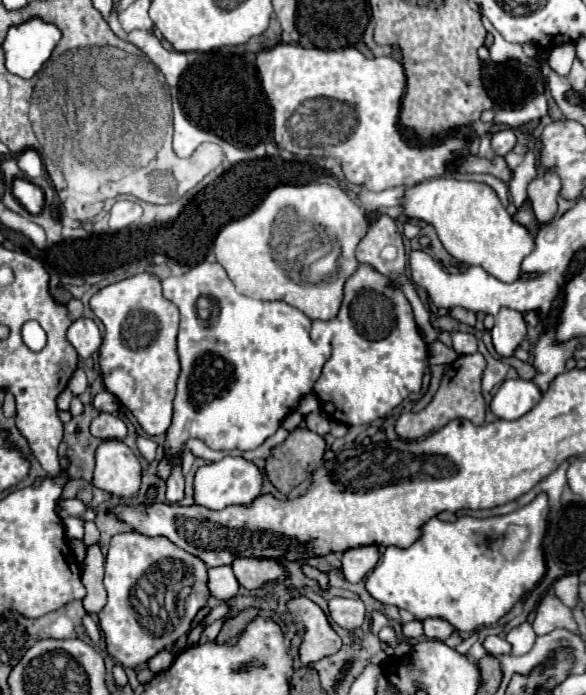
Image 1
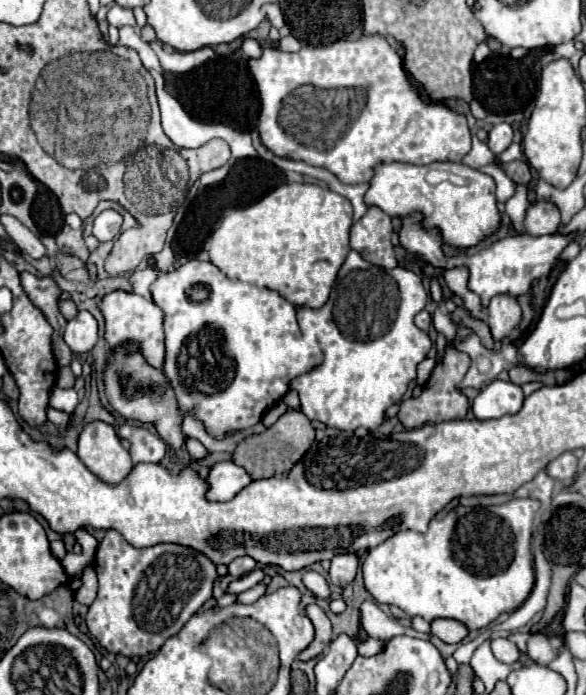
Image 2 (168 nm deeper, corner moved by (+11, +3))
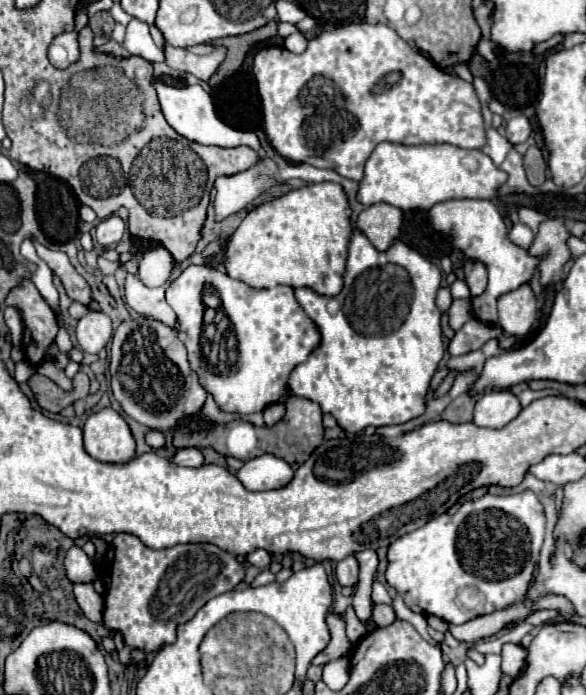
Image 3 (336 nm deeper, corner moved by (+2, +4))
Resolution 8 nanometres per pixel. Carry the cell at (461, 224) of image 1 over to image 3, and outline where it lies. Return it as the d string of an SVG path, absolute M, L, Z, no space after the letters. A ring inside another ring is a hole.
M382 142L376 146L366 162L364 178L358 190L358 202L372 206L390 202L400 210L414 210L414 206L434 206L450 198L494 198L508 176L494 166L494 162L480 150L462 150L452 144L424 144L402 146Z

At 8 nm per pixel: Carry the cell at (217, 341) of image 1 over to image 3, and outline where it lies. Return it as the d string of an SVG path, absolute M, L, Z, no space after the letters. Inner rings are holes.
M192 264L176 280L172 280L166 290L166 302L176 312L176 332L188 350L190 368L198 374L198 380L214 398L218 408L230 414L262 412L268 404L284 398L288 394L290 370L306 362L306 358L314 350L318 350L322 340L322 336L318 334L318 326L314 326L314 322L306 316L290 286L256 290L206 264Z

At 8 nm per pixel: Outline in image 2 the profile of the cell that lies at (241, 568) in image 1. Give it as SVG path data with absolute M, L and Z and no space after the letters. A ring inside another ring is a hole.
M237 557L229 563L229 573L233 577L243 577L243 575L251 573L255 569L255 565L257 565L257 561L251 557Z

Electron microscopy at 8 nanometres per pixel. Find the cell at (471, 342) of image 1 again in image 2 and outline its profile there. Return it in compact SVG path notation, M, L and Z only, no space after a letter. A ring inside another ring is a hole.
M437 307L435 313L433 313L433 325L435 325L435 329L437 329L439 333L443 333L447 339L453 339L453 337L455 337L457 327L455 327L455 323L451 321L449 313L445 313L441 307Z

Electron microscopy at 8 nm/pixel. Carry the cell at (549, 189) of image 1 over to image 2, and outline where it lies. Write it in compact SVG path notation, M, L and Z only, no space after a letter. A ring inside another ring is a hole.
M537 201L535 205L531 205L531 207L527 209L525 233L533 235L533 237L551 235L551 233L557 233L559 225L561 225L559 209L557 209L553 203Z

